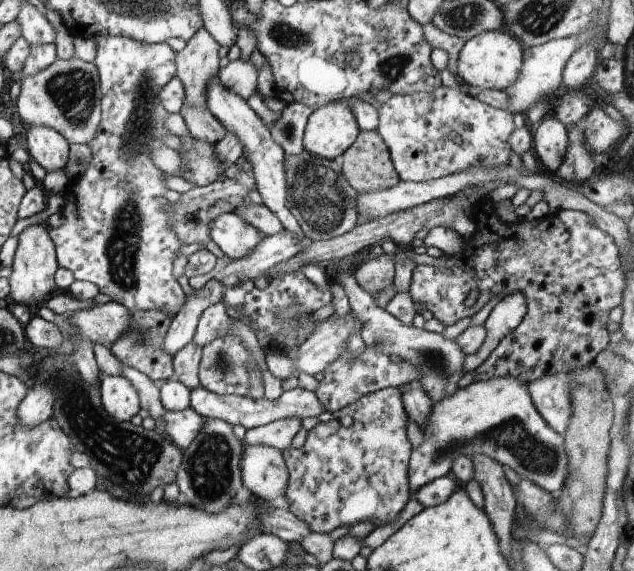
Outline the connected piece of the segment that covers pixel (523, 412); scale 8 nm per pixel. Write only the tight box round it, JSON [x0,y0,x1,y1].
[408,376,568,495]

